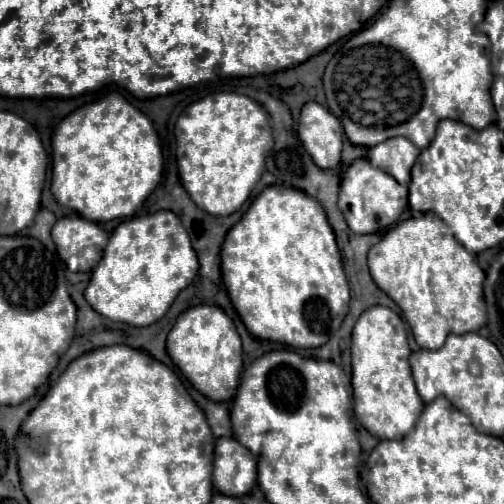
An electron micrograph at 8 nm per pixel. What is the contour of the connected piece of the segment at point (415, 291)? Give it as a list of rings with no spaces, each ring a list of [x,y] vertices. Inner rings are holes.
[[[434,214],[404,220],[388,230],[388,234],[370,248],[368,268],[378,288],[384,290],[404,312],[418,346],[426,350],[438,350],[450,332],[468,334],[480,330],[486,324],[486,306],[482,292],[484,271],[476,256],[470,254],[450,232],[446,232],[446,224]]]

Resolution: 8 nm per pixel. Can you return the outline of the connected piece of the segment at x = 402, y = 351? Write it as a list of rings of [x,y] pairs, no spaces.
[[[372,306],[362,312],[352,330],[352,388],[354,388],[354,416],[356,420],[380,440],[404,438],[416,426],[424,402],[416,392],[412,372],[410,372],[410,346],[406,336],[406,326],[402,318],[388,306]]]

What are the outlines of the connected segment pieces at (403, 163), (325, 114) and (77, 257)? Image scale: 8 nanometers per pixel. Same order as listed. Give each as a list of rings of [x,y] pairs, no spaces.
[[[390,138],[374,148],[370,148],[368,160],[372,166],[386,170],[400,184],[410,182],[410,170],[418,158],[420,150],[408,138]]]
[[[306,102],[302,106],[298,122],[298,138],[316,162],[316,166],[328,170],[340,164],[342,152],[342,126],[340,120],[318,102]]]
[[[64,216],[54,224],[52,240],[70,272],[92,272],[100,262],[100,254],[104,254],[108,234],[96,222]]]

